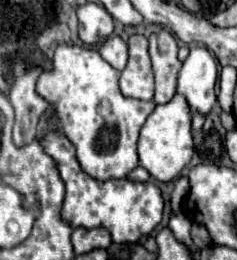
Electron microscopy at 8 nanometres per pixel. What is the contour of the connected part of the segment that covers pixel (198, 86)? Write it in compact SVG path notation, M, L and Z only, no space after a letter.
M206 47L190 49L176 83L176 93L188 101L190 111L208 115L216 105L216 77L218 63Z

